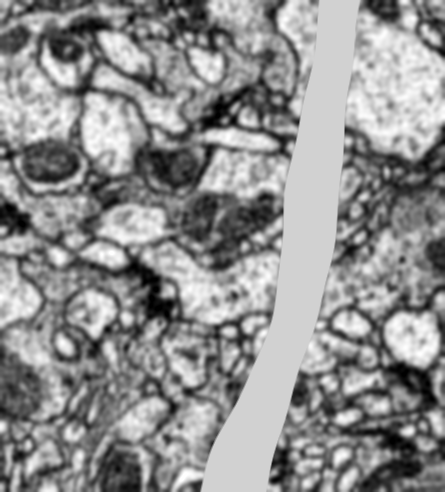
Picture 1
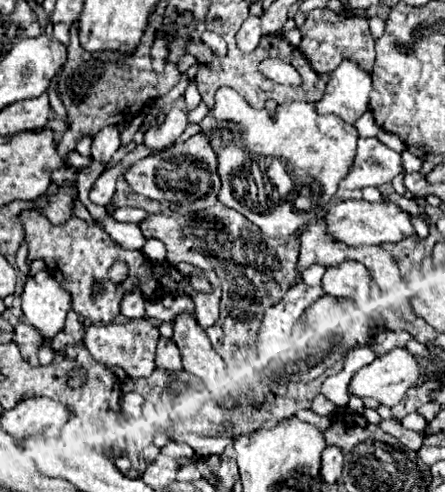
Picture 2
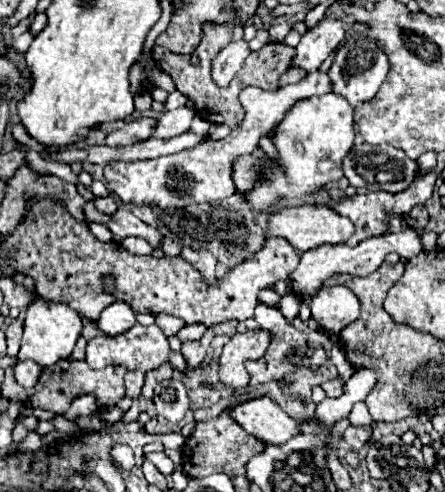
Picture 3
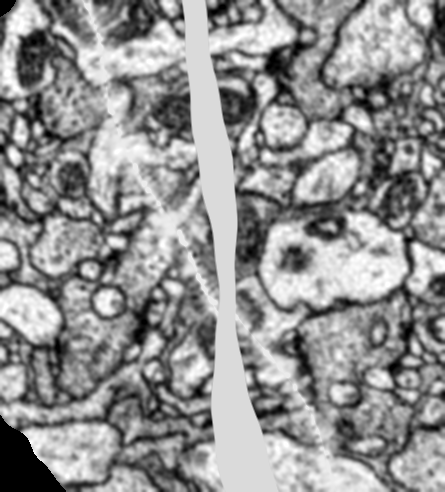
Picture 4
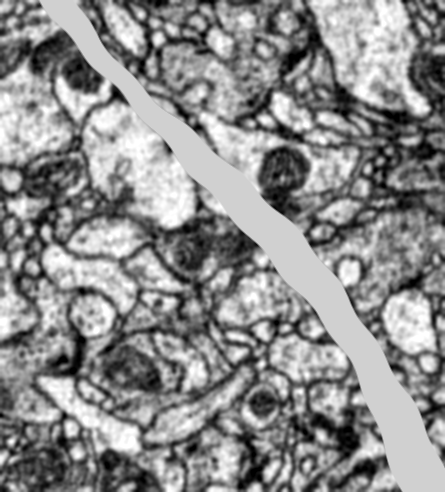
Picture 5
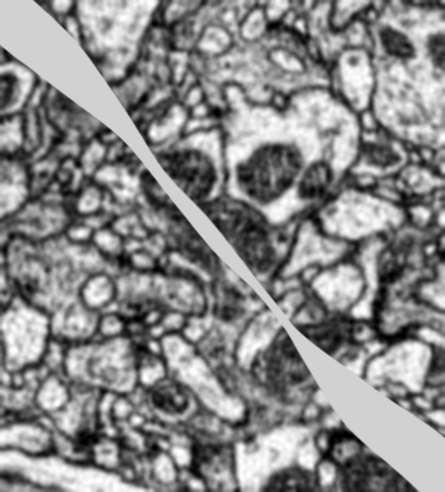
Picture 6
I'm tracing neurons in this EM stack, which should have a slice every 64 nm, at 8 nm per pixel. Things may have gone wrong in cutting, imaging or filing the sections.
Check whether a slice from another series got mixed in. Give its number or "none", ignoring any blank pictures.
none

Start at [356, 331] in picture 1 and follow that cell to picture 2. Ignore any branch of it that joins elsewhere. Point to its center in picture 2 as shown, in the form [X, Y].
[132, 306]

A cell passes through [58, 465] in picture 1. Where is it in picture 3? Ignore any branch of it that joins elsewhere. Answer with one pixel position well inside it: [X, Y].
[389, 459]

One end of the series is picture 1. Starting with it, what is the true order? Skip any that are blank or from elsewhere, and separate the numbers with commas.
1, 3, 5, 4, 6, 2

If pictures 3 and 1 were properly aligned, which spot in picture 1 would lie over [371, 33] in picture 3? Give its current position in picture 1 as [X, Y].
[60, 31]

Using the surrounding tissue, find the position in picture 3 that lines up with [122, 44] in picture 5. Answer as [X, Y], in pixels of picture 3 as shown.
[328, 48]

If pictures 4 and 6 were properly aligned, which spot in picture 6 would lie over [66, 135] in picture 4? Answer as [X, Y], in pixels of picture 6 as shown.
[192, 433]

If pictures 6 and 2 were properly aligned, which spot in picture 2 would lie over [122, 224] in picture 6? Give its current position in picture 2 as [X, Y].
[136, 215]

